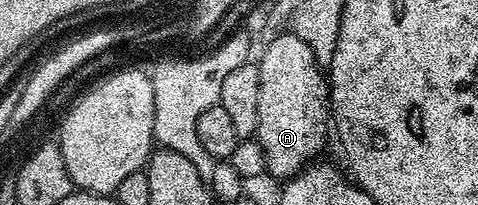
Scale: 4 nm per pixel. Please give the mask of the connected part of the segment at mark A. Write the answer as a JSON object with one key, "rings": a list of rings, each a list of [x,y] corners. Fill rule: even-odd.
{"rings":[[[285,32],[277,39],[266,42],[265,48],[267,50],[264,51],[263,58],[258,58],[257,61],[261,79],[261,91],[257,95],[257,119],[259,120],[257,140],[267,160],[266,172],[272,173],[275,177],[290,179],[295,174],[303,172],[318,158],[315,156],[322,151],[323,144],[327,141],[331,107],[329,81],[313,51],[309,51],[309,43],[302,41],[297,34]]]}

